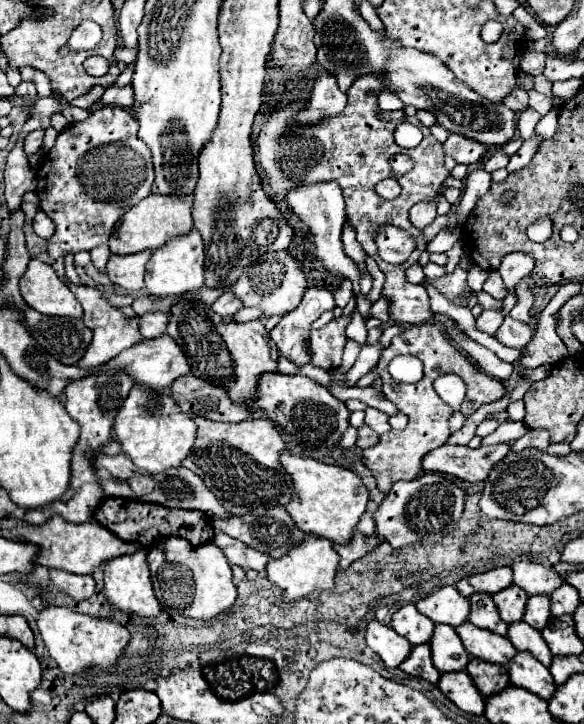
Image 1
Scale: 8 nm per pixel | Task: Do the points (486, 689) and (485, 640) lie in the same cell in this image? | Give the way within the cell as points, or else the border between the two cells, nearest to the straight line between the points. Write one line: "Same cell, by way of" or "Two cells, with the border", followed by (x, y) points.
Two cells, with the border (471, 658), (482, 659), (482, 661), (488, 663), (495, 663), (496, 665), (501, 665), (507, 668)

